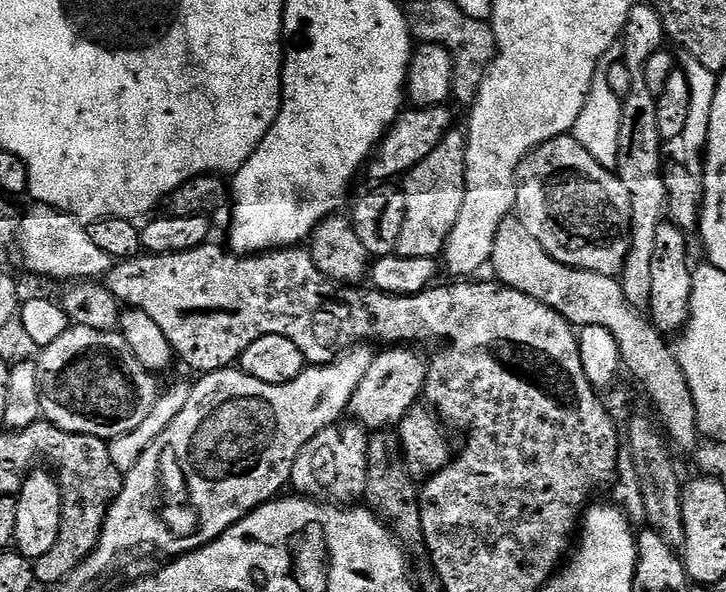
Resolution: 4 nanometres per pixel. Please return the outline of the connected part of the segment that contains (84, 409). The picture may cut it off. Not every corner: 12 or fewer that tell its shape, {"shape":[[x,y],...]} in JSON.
{"shape":[[69,326],[36,369],[43,419],[111,442],[162,395],[119,330]]}

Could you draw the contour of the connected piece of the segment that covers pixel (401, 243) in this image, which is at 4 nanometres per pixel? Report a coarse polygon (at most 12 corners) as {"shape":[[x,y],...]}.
{"shape":[[465,133],[403,177],[395,255],[436,258],[464,201]]}

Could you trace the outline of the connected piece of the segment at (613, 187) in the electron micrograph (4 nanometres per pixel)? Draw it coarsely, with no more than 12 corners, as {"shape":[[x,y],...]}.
{"shape":[[571,134],[518,166],[514,216],[566,266],[624,268],[630,193]]}

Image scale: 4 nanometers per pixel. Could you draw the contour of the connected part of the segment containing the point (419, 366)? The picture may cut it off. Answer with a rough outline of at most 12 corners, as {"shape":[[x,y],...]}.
{"shape":[[373,355],[348,403],[368,430],[399,425],[424,395],[428,360]]}

